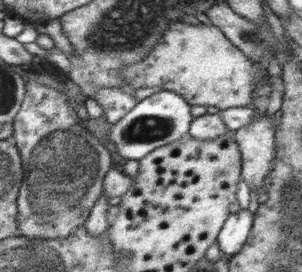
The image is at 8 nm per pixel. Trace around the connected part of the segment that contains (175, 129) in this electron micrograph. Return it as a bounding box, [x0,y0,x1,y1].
[107,90,191,161]

